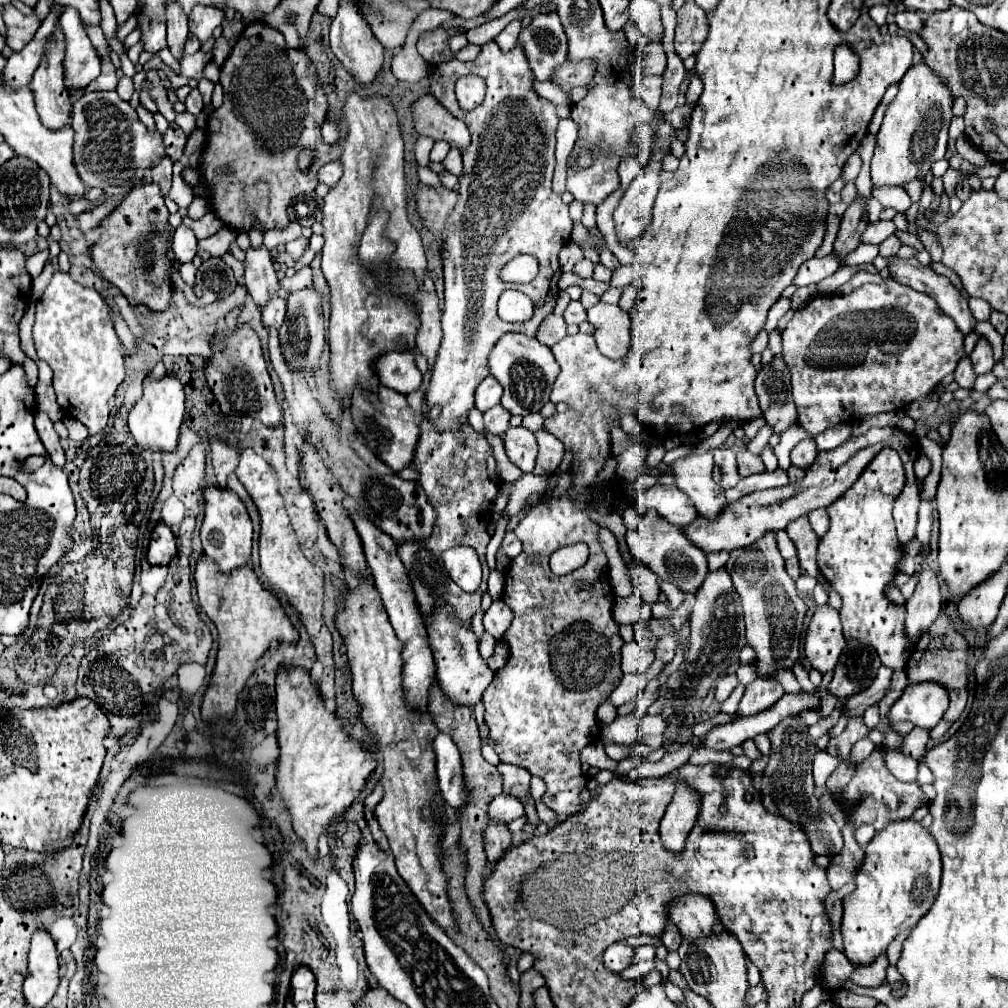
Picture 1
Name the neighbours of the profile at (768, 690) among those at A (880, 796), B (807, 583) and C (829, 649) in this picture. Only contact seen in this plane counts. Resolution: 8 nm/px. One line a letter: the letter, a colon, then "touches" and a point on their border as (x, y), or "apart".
A: apart
B: apart
C: apart

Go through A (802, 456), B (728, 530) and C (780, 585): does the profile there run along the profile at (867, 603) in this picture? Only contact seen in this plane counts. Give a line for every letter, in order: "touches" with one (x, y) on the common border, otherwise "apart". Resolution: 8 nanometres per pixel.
A: apart
B: touches (896, 498)
C: apart

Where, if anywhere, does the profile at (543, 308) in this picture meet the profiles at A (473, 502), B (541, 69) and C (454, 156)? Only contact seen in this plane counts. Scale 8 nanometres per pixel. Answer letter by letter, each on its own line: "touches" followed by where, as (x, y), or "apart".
A: touches (443, 431)
B: touches (527, 60)
C: touches (462, 164)

